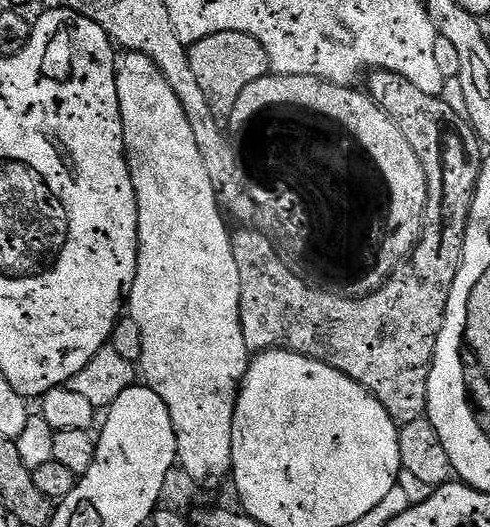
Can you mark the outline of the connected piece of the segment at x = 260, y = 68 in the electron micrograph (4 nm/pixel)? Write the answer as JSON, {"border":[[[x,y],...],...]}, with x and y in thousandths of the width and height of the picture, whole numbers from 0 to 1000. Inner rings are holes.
{"border":[[[480,59],[433,63],[400,78],[392,85],[392,118],[400,154],[408,154],[408,169],[416,169],[416,184],[424,184],[424,199],[433,199],[433,214],[449,230],[467,228],[473,207],[482,207],[482,192],[490,192],[490,176],[498,176],[514,154],[531,154],[531,146],[553,140],[539,85],[506,63]]]}

